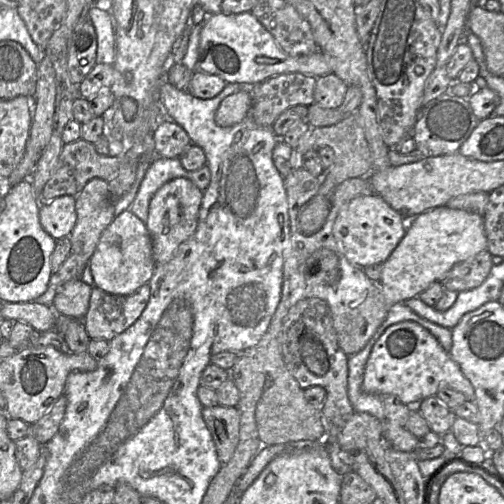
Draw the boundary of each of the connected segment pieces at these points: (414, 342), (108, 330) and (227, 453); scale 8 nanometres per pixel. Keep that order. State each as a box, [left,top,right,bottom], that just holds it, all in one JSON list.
[[363,321,475,407],[83,284,150,341],[202,407,240,464]]

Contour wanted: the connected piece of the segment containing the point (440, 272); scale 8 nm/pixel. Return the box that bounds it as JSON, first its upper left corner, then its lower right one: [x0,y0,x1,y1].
[379,206,487,306]

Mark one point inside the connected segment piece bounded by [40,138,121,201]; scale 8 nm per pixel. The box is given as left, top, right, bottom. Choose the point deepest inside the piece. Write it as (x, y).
(78, 163)

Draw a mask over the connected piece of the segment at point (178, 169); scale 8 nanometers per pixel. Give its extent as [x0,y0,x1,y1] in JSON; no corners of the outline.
[128,157,189,223]

